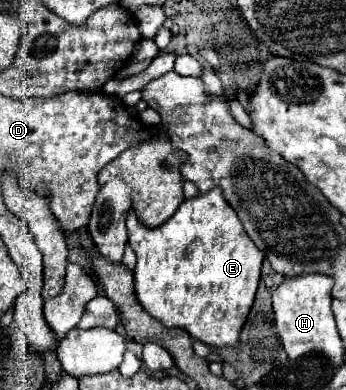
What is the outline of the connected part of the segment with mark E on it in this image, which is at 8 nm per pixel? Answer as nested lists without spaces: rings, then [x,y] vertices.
[[[214,187],[208,193],[200,193],[200,197],[186,199],[176,209],[176,213],[158,227],[146,227],[130,209],[126,225],[128,243],[138,257],[134,267],[134,287],[142,307],[146,307],[148,313],[164,321],[168,327],[184,327],[194,339],[210,347],[236,345],[244,319],[252,307],[254,293],[258,289],[264,253],[252,243],[236,211],[222,197],[222,191]]]

